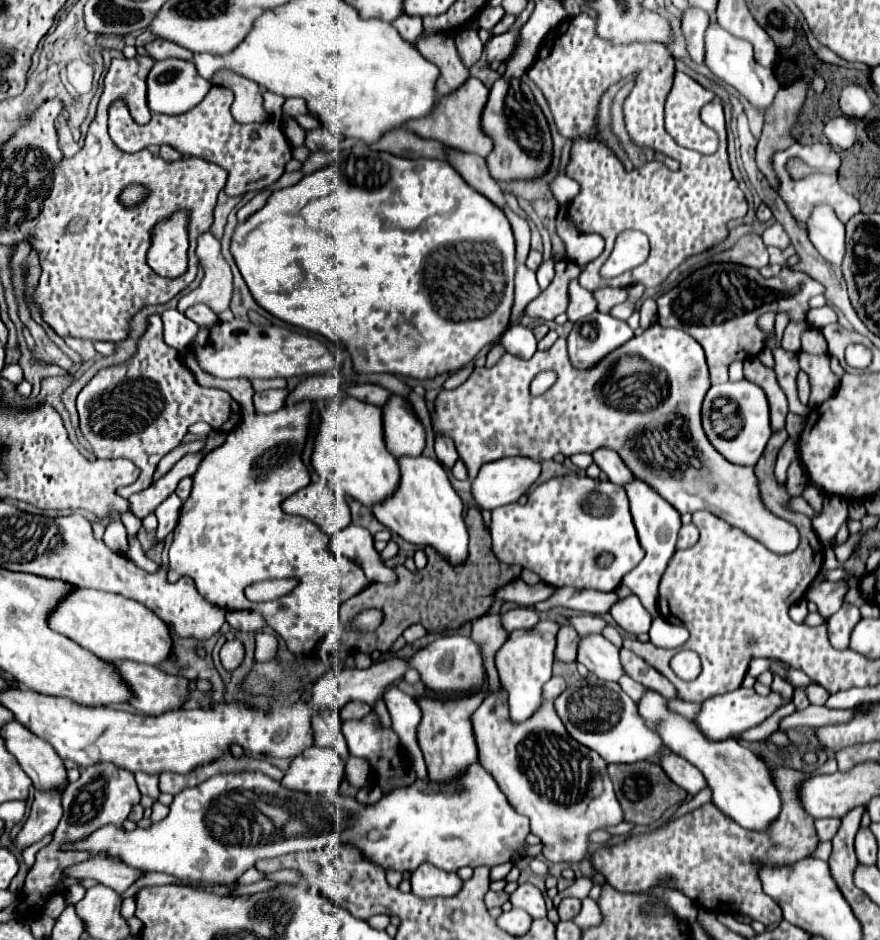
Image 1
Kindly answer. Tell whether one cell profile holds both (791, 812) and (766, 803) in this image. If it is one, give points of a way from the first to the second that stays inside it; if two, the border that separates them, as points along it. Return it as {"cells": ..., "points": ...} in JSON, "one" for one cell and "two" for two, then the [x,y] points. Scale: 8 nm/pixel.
{"cells":"two","points":[[761,831],[768,829],[772,821],[778,818],[781,811],[780,794],[776,789],[776,784],[772,781],[772,777]]}

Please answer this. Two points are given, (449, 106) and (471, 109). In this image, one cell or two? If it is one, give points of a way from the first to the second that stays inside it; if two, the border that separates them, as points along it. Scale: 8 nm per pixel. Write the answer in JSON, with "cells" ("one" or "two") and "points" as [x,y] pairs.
{"cells":"one","points":[[461,110]]}

